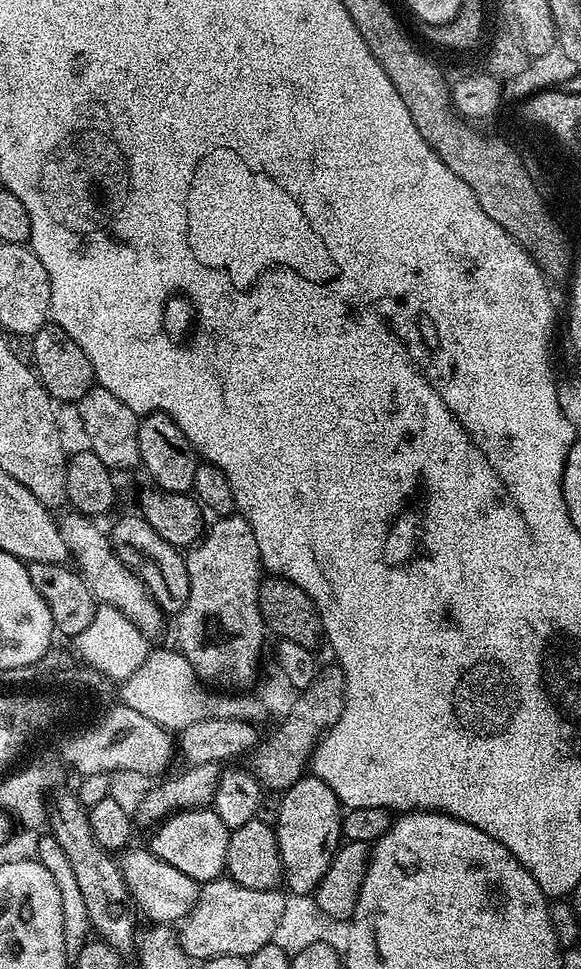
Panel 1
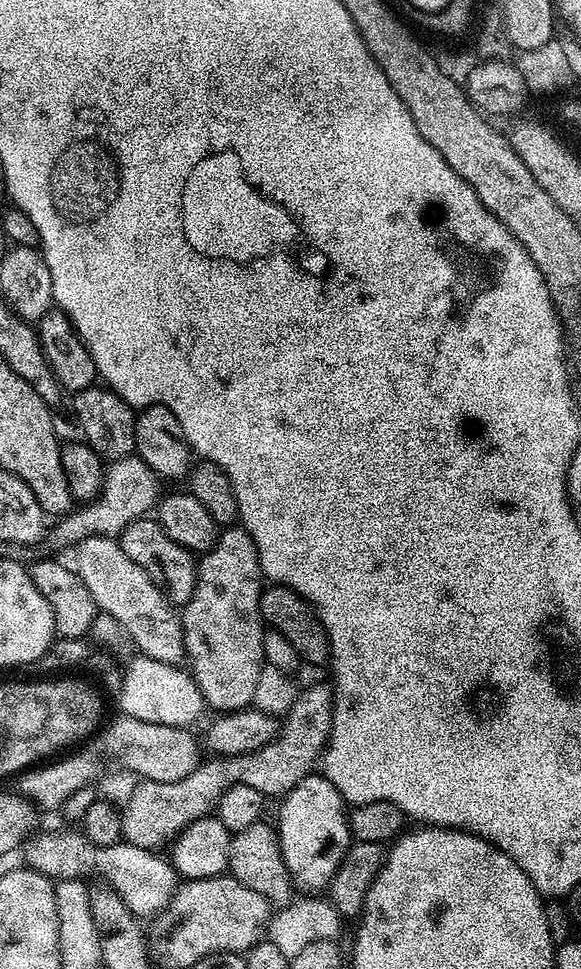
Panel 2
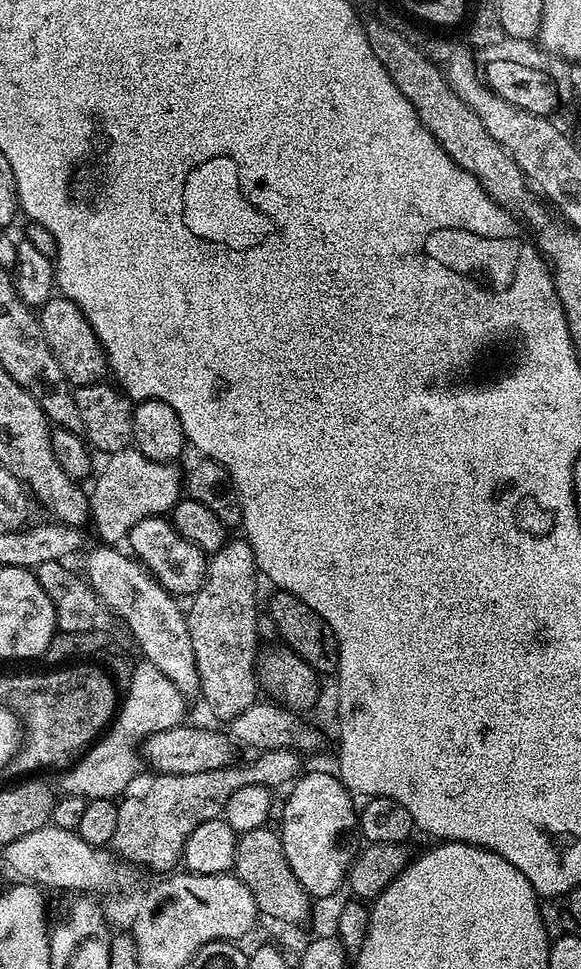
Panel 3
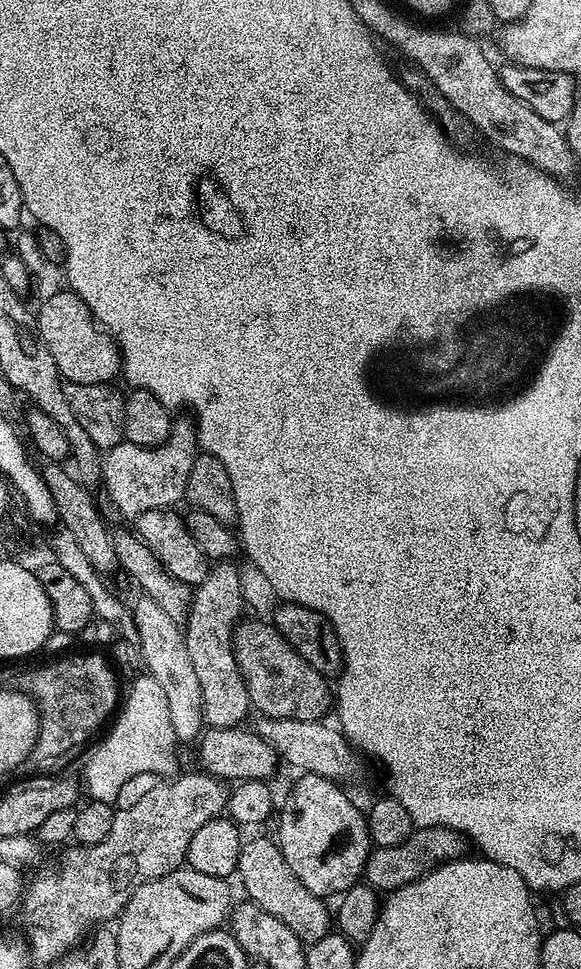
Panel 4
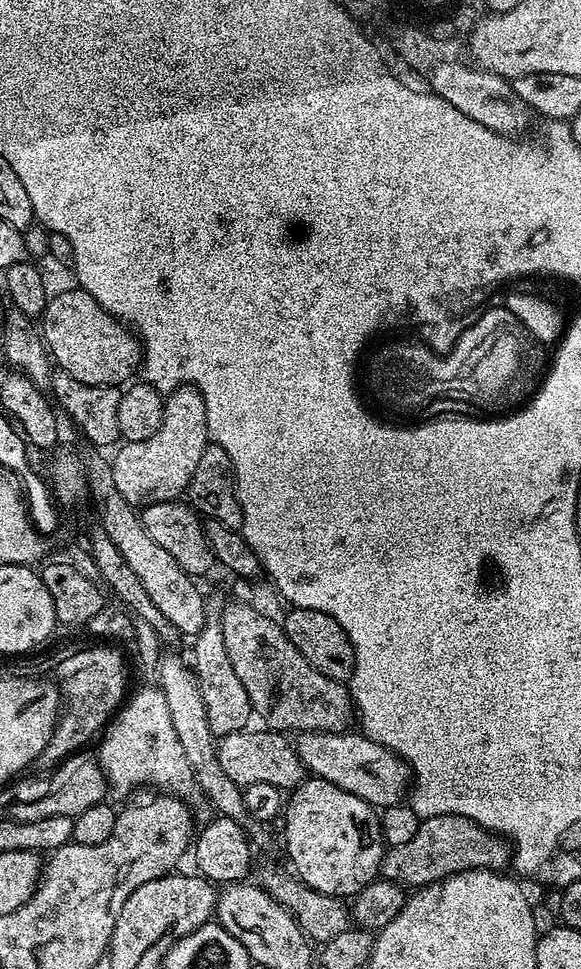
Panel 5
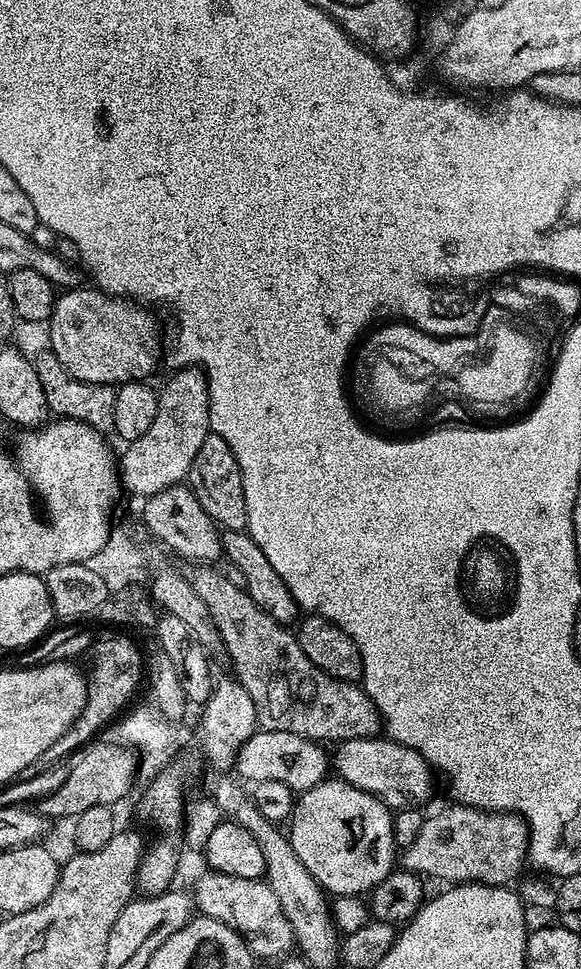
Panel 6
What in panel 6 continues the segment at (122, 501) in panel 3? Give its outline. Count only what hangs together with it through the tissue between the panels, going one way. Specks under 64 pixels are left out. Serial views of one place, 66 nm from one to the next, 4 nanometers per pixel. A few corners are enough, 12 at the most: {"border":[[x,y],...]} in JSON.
{"border":[[189,366],[158,392],[158,414],[118,456],[125,493],[188,479],[210,435],[208,379]]}

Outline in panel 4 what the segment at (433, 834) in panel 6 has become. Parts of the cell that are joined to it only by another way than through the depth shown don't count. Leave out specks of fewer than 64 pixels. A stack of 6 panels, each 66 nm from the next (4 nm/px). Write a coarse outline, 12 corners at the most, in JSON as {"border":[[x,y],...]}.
{"border":[[416,828],[373,847],[363,879],[395,892],[465,855],[449,828]]}

